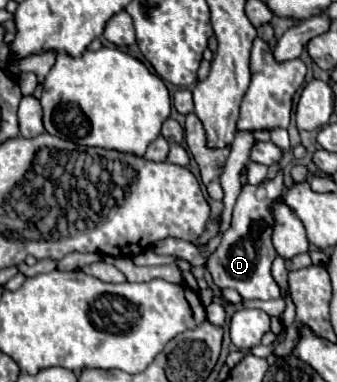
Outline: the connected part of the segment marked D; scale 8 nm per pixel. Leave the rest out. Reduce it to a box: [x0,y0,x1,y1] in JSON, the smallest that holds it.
[207,175,283,301]

